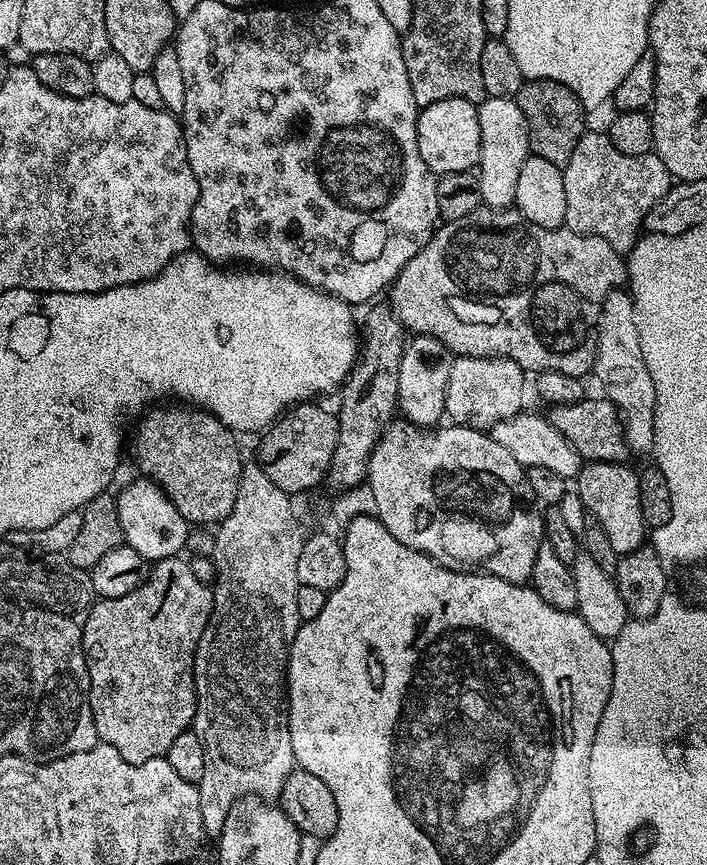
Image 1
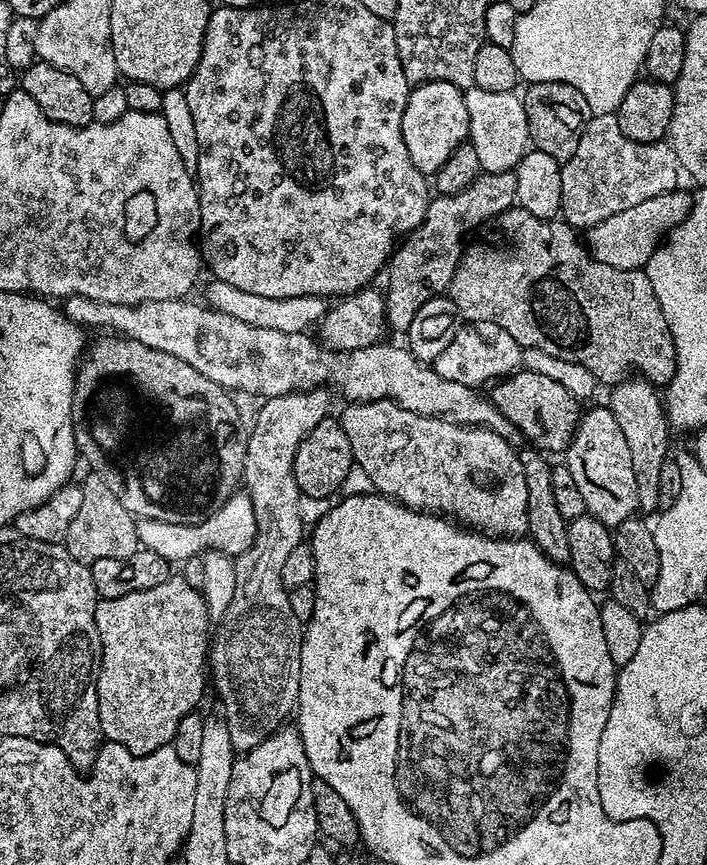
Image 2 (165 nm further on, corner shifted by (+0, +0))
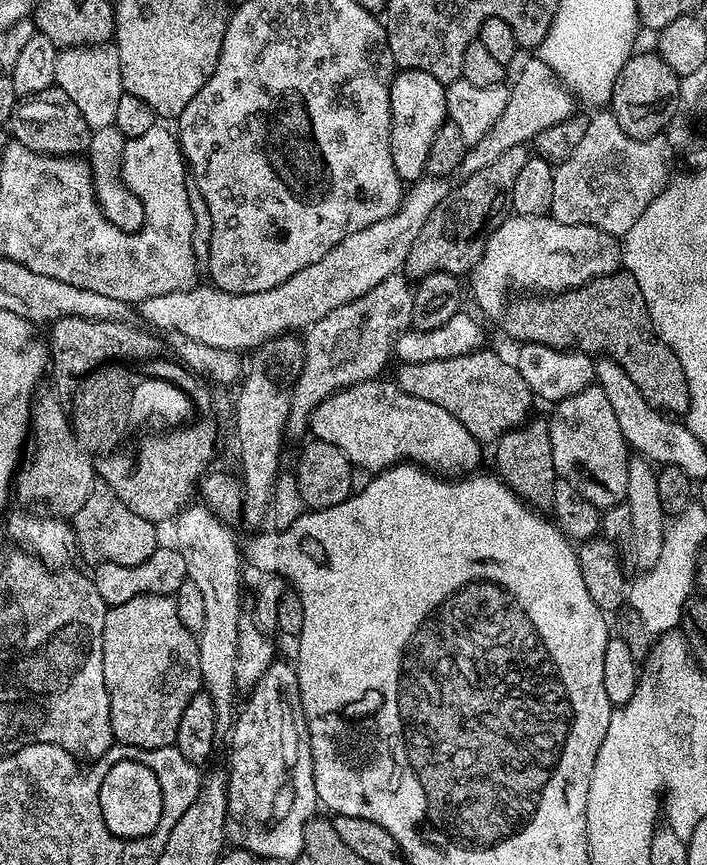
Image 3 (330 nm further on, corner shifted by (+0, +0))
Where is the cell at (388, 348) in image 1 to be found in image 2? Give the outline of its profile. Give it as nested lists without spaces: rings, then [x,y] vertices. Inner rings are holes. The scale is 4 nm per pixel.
[[[515,171],[484,172],[469,188],[458,194],[437,195],[429,199],[422,222],[397,243],[388,258],[386,265],[388,285],[382,288],[387,331],[403,337],[410,330],[410,322],[414,322],[414,314],[422,310],[422,306],[431,298],[434,290],[447,289],[462,251],[460,235],[463,232],[487,225],[495,220],[498,214],[502,214],[515,204]]]

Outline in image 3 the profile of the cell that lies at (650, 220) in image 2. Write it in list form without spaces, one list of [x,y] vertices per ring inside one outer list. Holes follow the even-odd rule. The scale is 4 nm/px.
[[[509,215],[490,234],[484,247],[484,253],[472,268],[472,300],[488,316],[496,315],[505,309],[504,299],[508,296],[508,284],[512,288],[521,288],[524,294],[559,294],[565,290],[575,290],[590,283],[597,276],[609,276],[622,264],[622,244],[609,232],[599,232],[594,226],[585,224],[563,224],[547,216]]]

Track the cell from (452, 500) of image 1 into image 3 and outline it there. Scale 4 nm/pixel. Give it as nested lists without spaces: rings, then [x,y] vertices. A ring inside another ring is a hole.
[[[384,378],[375,380],[364,380],[361,384],[355,384],[349,388],[344,388],[341,392],[330,394],[317,408],[312,411],[310,419],[310,432],[315,439],[322,442],[330,442],[336,444],[342,450],[342,454],[346,454],[346,458],[351,460],[357,468],[368,469],[373,474],[383,472],[385,468],[393,468],[395,464],[411,462],[419,464],[420,467],[428,469],[429,472],[437,474],[472,474],[477,471],[476,468],[480,464],[480,448],[481,441],[474,438],[474,434],[470,434],[470,430],[466,430],[466,426],[462,426],[462,422],[458,422],[458,418],[454,418],[454,414],[450,414],[450,410],[442,410],[442,406],[434,406],[434,402],[426,402],[426,398],[414,398],[410,394],[406,394],[401,390],[395,382],[384,381]]]

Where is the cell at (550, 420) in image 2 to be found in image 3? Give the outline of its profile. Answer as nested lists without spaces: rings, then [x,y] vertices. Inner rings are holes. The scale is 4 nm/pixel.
[[[484,351],[458,354],[458,358],[438,358],[434,362],[400,364],[394,382],[414,398],[426,398],[426,402],[450,410],[476,440],[495,442],[529,419],[534,397],[511,359],[503,360],[496,352]]]

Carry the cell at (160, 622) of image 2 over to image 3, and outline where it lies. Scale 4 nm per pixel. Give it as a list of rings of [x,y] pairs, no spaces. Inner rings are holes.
[[[139,596],[130,598],[130,602],[111,605],[106,614],[106,630],[102,634],[102,670],[106,678],[106,690],[110,694],[110,724],[113,741],[116,744],[129,744],[135,748],[173,747],[178,738],[178,726],[182,722],[182,713],[186,710],[186,706],[190,706],[190,698],[194,698],[194,694],[201,691],[202,688],[200,663],[198,662],[198,640],[178,618],[178,606],[175,599],[170,596]]]

